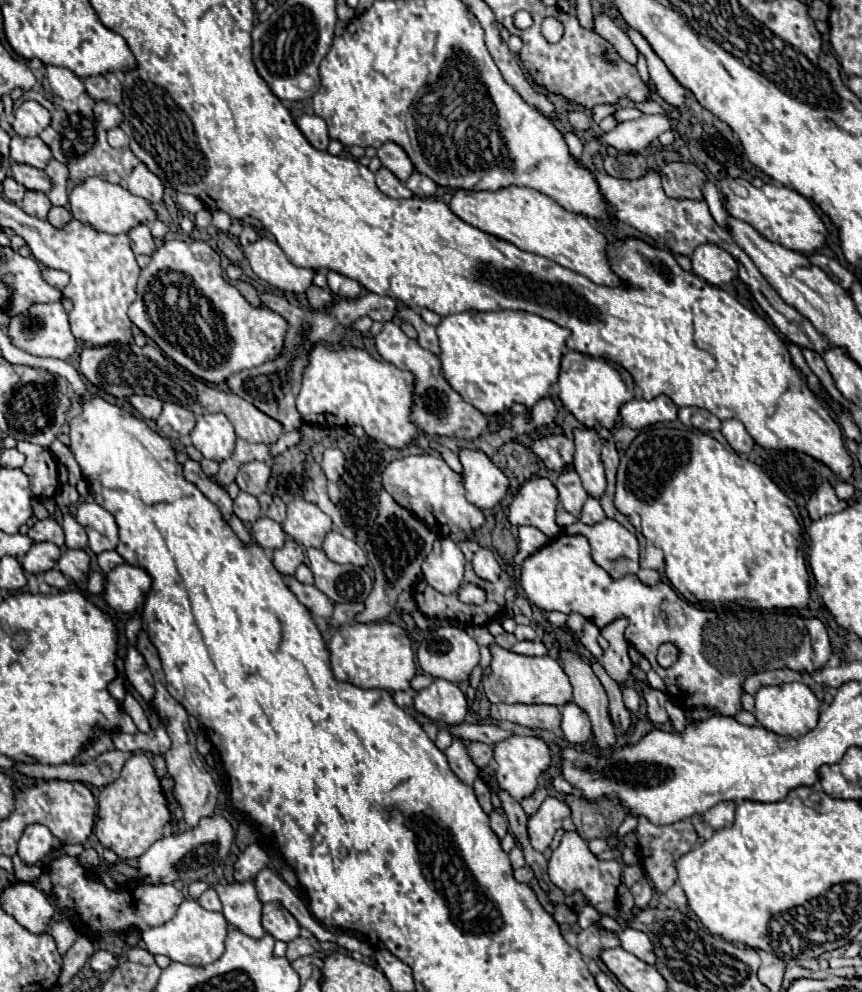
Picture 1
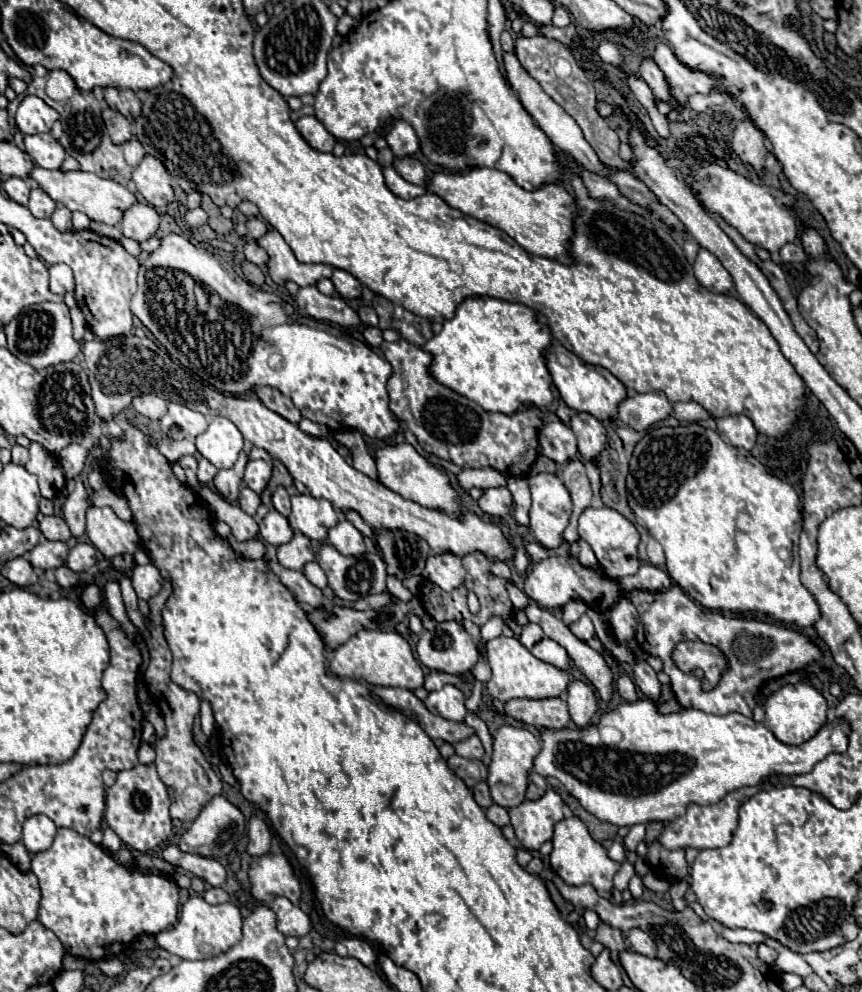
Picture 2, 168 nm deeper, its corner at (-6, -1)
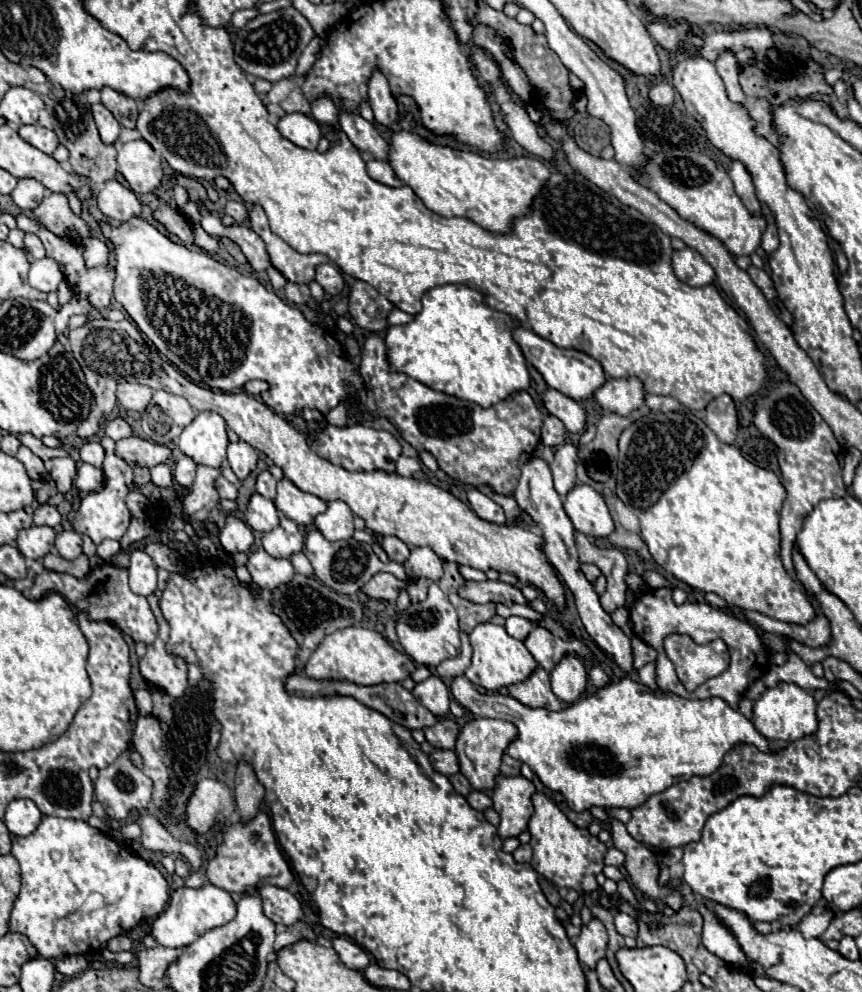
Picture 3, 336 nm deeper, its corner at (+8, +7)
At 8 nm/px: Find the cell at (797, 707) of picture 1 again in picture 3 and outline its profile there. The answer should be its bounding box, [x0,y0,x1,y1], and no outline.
[752,682,818,742]

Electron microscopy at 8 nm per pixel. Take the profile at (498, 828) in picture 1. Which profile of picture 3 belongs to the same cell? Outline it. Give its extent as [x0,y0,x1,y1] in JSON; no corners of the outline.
[468,790,492,812]

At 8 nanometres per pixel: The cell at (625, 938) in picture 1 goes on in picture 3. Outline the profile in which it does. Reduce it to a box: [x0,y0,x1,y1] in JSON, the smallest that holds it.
[614,912,638,938]

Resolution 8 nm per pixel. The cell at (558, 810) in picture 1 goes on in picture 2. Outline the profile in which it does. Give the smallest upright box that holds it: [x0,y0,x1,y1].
[508,788,564,850]

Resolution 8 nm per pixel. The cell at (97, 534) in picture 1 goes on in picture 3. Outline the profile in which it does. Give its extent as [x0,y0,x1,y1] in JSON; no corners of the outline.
[72,436,134,544]

